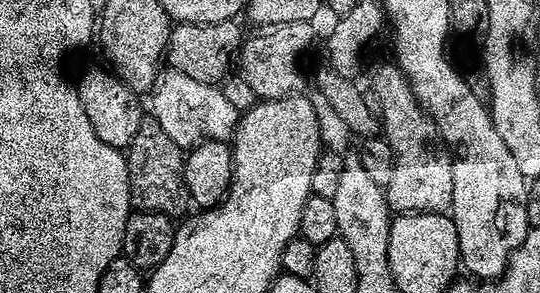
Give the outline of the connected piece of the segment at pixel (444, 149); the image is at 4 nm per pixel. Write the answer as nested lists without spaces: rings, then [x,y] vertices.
[[[396,63],[381,64],[373,72],[373,92],[377,95],[376,107],[383,121],[383,136],[393,147],[395,154],[395,171],[391,182],[385,187],[385,200],[394,213],[403,212],[445,212],[452,205],[451,190],[455,190],[451,170],[453,169],[453,153],[439,134],[435,122],[425,113],[421,103],[415,98],[409,80]]]

